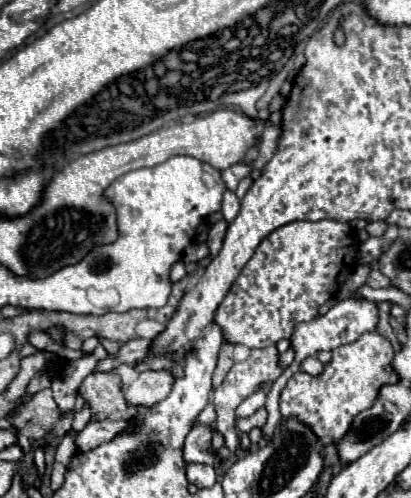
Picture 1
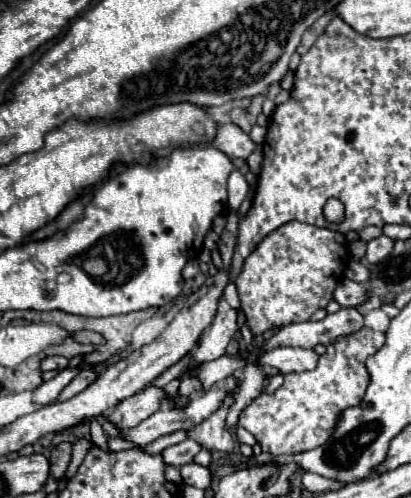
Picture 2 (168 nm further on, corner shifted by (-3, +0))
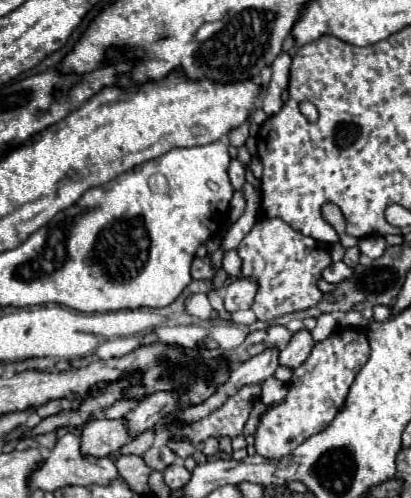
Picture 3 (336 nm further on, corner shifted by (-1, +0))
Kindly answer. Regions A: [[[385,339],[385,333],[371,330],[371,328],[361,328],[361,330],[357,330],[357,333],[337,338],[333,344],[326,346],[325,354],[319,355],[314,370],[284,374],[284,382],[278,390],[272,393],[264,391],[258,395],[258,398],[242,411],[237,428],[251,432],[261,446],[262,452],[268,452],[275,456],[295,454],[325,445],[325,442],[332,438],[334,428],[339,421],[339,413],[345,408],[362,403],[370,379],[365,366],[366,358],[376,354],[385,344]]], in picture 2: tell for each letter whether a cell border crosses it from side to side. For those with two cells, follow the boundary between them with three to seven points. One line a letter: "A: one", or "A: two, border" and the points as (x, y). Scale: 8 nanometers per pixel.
A: one

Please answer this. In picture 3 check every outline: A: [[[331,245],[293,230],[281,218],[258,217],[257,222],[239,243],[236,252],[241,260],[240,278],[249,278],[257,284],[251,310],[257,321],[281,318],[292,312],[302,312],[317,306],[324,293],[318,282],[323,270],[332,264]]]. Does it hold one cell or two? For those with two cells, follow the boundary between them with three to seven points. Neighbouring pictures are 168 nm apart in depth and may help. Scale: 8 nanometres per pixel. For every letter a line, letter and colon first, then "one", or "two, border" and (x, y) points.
A: one

